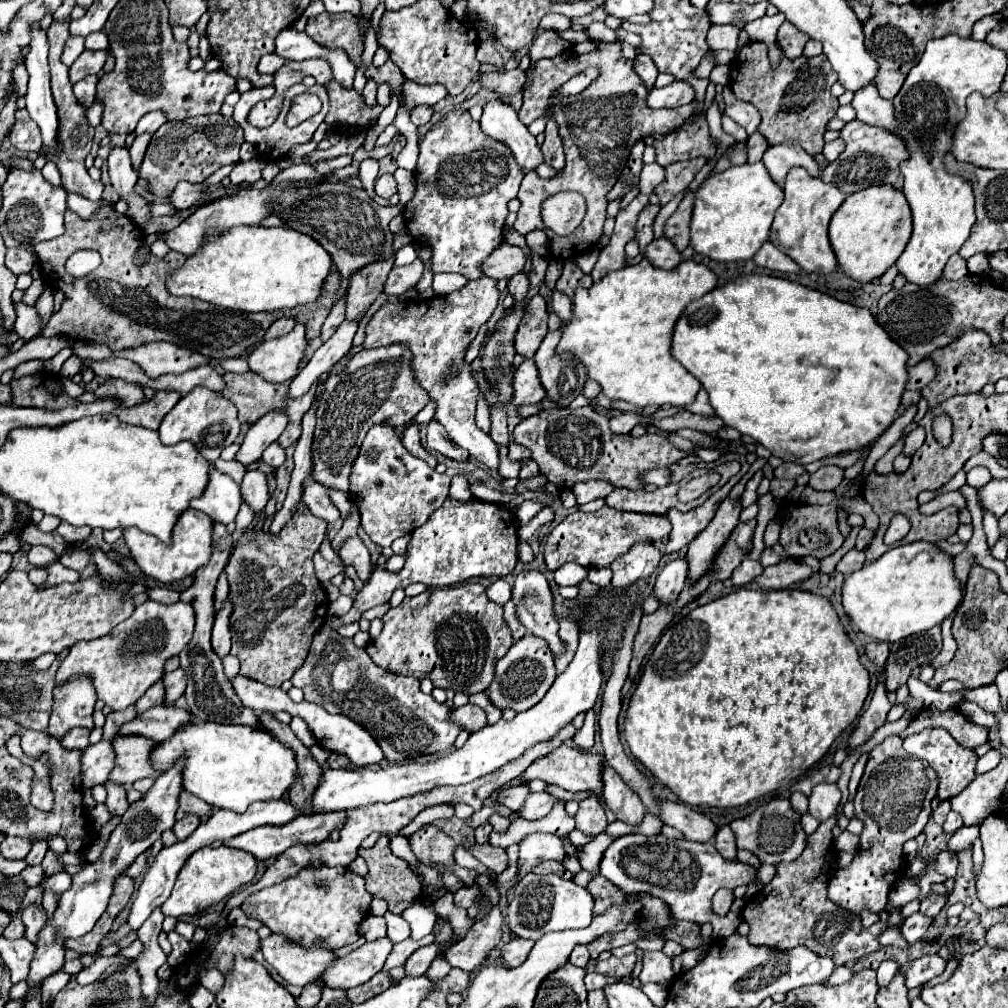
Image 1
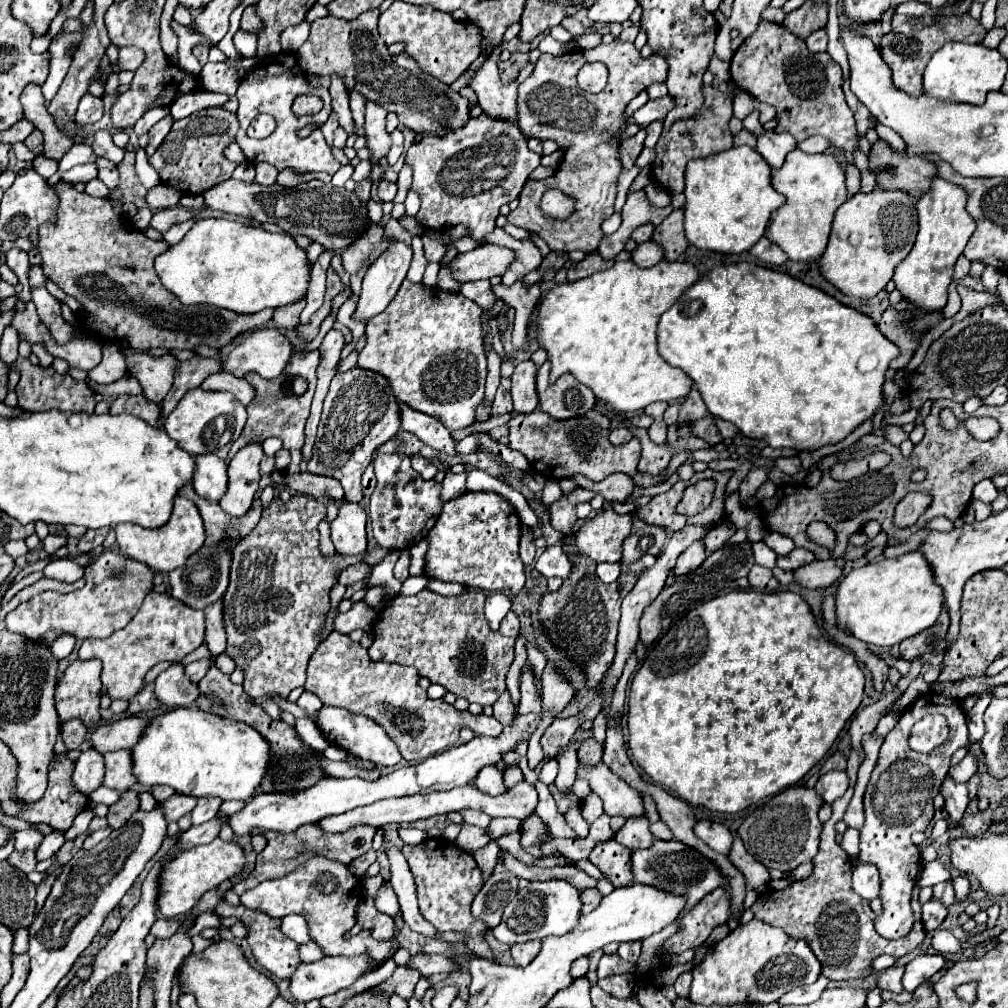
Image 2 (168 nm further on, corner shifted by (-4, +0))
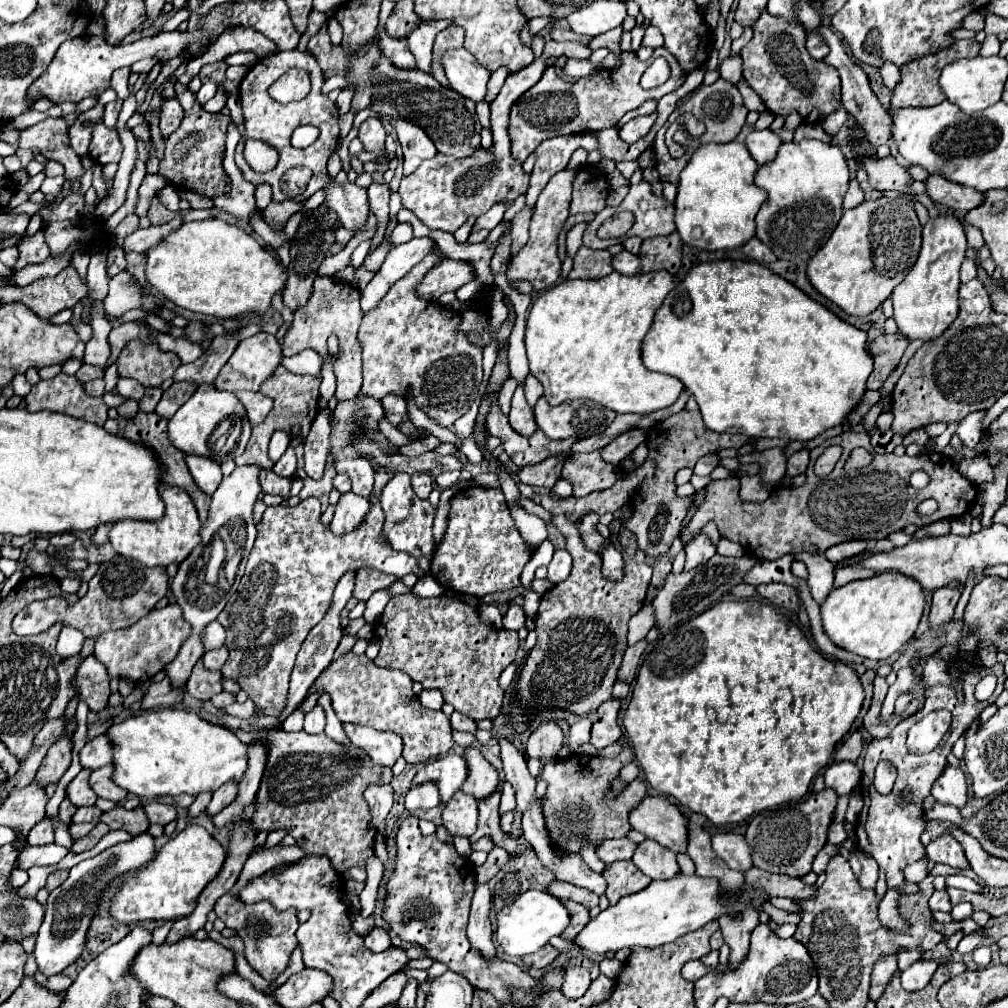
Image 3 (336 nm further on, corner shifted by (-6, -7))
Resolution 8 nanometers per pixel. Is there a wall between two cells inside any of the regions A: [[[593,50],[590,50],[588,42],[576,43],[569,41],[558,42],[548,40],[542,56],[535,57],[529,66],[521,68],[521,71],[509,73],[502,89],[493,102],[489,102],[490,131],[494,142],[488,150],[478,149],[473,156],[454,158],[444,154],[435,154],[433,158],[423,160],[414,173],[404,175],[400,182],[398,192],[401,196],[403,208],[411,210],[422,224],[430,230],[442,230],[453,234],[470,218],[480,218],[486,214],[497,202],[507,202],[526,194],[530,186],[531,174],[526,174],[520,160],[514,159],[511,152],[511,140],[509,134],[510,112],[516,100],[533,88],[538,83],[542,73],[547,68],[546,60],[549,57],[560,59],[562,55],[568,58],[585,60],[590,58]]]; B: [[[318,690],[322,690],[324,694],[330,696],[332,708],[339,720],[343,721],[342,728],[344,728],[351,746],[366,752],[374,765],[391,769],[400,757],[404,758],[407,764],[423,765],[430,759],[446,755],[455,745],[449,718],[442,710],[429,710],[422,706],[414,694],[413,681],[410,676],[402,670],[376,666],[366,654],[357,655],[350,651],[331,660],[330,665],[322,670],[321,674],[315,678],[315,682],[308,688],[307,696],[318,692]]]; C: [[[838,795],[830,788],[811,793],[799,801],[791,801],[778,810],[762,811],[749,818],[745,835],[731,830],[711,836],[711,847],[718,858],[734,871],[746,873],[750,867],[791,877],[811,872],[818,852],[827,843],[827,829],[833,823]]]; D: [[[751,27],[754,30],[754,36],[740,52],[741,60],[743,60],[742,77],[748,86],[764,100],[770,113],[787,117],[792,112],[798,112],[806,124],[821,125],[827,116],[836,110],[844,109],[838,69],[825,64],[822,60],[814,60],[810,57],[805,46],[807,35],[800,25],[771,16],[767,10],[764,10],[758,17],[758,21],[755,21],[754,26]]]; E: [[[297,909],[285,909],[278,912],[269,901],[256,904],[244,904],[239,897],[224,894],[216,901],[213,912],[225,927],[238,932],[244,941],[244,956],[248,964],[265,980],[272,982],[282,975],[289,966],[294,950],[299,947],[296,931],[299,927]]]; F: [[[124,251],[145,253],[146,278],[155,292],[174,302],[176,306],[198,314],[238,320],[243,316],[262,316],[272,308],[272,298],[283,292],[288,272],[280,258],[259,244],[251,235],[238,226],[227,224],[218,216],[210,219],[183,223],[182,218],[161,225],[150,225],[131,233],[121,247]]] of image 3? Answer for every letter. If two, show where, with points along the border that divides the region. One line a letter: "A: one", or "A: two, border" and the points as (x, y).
A: one
B: two, border (343, 723), (360, 723), (380, 730), (394, 731), (402, 741), (401, 756)
C: two, border (745, 835), (744, 839), (749, 848), (753, 866)
D: one
E: one
F: two, border (183, 223), (163, 238), (145, 253)

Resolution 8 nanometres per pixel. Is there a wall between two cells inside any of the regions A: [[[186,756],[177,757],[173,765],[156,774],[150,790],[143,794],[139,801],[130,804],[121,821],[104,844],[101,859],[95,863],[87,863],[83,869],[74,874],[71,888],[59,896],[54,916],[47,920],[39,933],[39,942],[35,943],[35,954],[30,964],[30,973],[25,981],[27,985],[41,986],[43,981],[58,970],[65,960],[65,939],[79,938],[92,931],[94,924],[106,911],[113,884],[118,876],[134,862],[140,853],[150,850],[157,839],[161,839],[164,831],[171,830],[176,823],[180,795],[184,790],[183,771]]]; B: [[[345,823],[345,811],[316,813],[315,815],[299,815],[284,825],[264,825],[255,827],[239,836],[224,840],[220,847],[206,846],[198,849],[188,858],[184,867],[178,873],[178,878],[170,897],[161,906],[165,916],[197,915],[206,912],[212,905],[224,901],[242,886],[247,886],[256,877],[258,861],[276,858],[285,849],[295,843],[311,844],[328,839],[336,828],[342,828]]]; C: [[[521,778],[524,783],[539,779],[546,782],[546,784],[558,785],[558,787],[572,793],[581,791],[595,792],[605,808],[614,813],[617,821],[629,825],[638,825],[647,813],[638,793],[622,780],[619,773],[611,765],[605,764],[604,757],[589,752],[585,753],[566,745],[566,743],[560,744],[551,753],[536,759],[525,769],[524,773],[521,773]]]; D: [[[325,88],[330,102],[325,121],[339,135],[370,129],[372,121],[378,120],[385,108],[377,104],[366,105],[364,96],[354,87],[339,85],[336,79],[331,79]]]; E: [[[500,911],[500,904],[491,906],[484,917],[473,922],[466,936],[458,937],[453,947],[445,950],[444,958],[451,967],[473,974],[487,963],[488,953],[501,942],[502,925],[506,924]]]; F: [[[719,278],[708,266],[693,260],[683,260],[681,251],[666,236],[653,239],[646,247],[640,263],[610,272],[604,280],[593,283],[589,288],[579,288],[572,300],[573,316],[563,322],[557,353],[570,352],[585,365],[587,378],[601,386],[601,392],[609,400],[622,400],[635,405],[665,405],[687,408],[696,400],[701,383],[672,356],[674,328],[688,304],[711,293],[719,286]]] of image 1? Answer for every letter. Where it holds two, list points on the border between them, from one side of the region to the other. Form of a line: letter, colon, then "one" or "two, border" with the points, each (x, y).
A: one
B: two, border (223, 844), (247, 850), (259, 860)
C: two, border (604, 763), (600, 767), (602, 802)
D: one
E: one
F: two, border (644, 258), (647, 258), (654, 265), (665, 269), (673, 268), (683, 260)

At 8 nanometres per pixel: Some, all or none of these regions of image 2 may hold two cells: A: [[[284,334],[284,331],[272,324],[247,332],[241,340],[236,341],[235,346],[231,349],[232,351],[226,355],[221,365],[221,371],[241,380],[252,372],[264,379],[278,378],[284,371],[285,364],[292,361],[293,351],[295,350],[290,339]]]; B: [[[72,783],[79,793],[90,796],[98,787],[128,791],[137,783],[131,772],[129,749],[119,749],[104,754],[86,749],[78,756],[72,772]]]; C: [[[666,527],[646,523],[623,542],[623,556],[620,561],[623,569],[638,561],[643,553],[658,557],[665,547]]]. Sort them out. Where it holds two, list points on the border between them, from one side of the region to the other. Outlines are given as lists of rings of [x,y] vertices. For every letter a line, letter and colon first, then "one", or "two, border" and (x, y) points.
A: one
B: two, border (103, 756), (104, 771), (103, 785)
C: one

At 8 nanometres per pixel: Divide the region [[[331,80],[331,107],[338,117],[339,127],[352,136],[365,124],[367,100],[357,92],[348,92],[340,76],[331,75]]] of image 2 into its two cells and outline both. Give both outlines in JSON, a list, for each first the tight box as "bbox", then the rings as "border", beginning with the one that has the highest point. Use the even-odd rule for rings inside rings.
[{"bbox":[329,75,354,136],"border":[[[331,75],[331,80],[329,86],[331,107],[338,117],[339,127],[342,127],[349,136],[352,136],[354,132],[349,92],[345,89],[345,85],[343,81],[341,81],[340,76]]]},{"bbox":[349,92,367,132],"border":[[[349,92],[350,109],[353,119],[353,132],[357,132],[365,124],[365,106],[367,100],[357,92]]]}]

